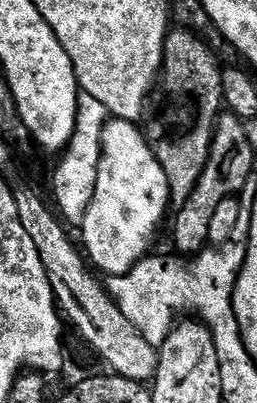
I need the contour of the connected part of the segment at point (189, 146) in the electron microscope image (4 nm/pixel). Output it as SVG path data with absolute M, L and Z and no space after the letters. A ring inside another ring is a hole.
M179 26L170 29L164 44L162 70L169 74L169 86L177 86L177 90L193 90L193 97L198 98L200 107L198 131L194 131L185 142L176 147L166 149L161 146L157 156L163 172L167 172L169 197L172 205L177 208L187 200L187 196L191 196L195 184L199 182L199 176L203 174L207 156L211 156L211 140L217 127L217 119L223 113L223 68L218 64L212 50L200 38L202 37L198 33Z

